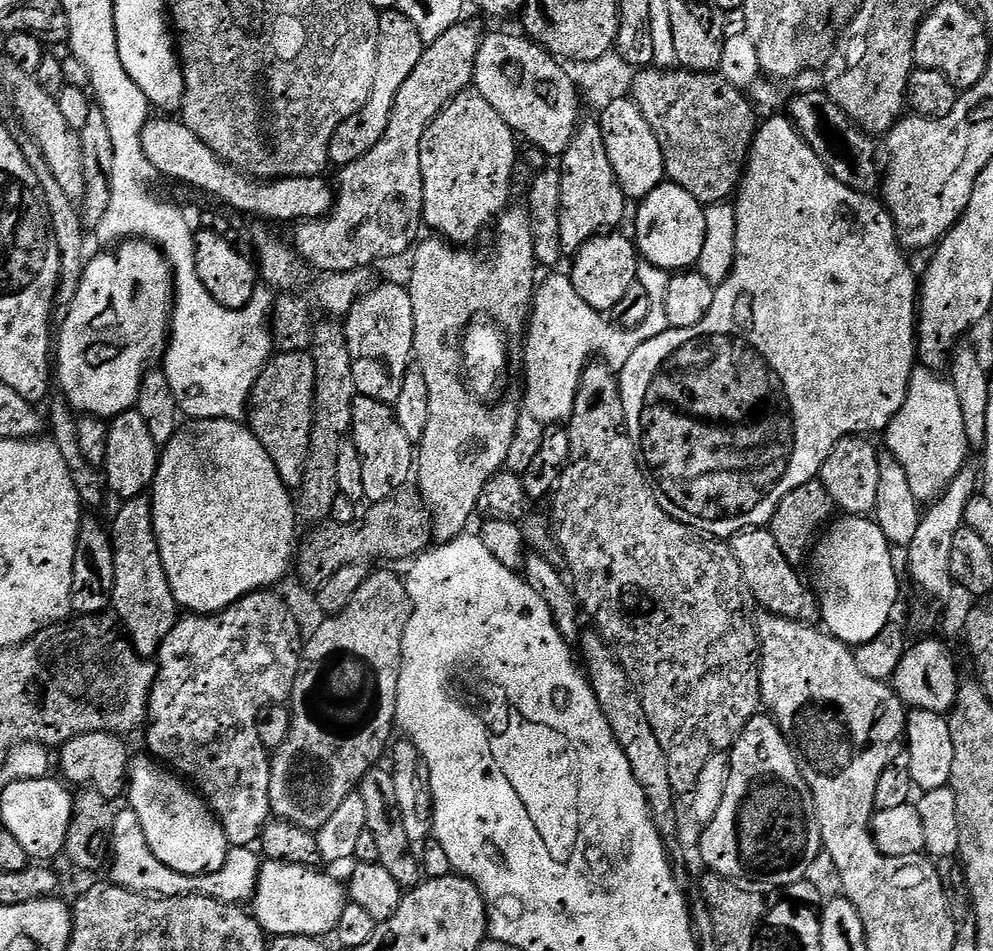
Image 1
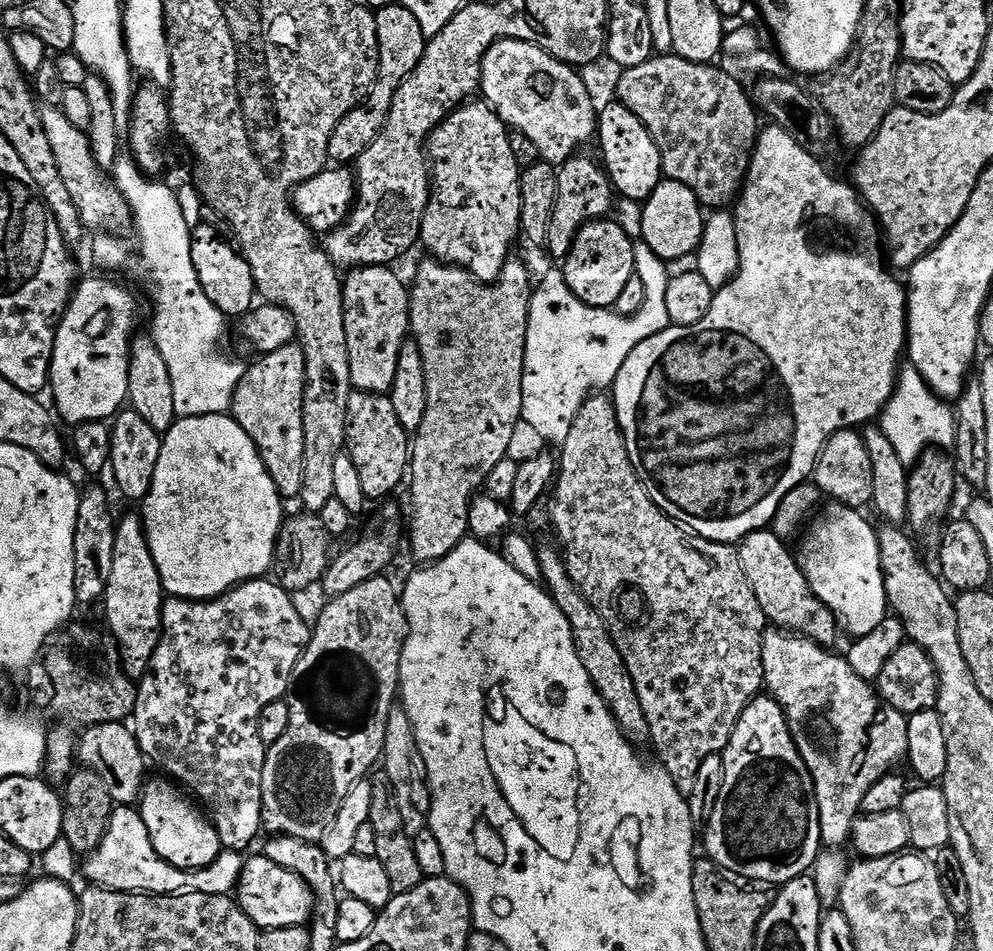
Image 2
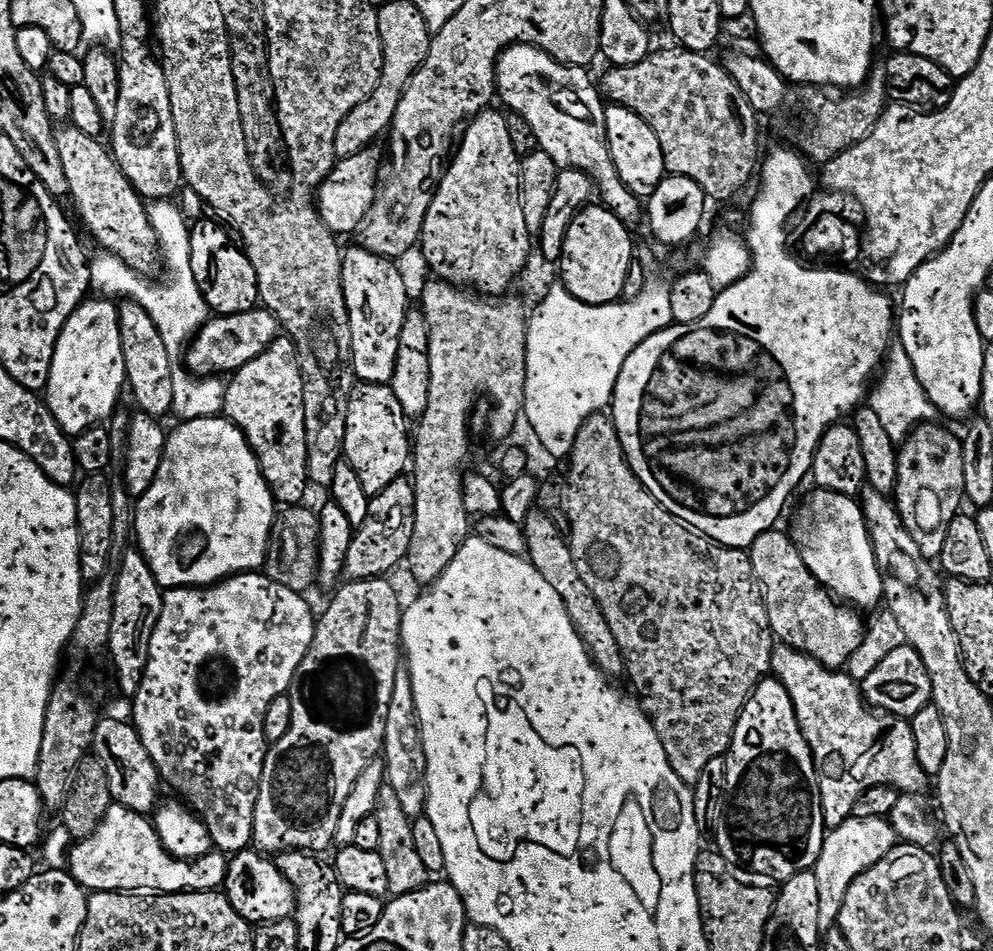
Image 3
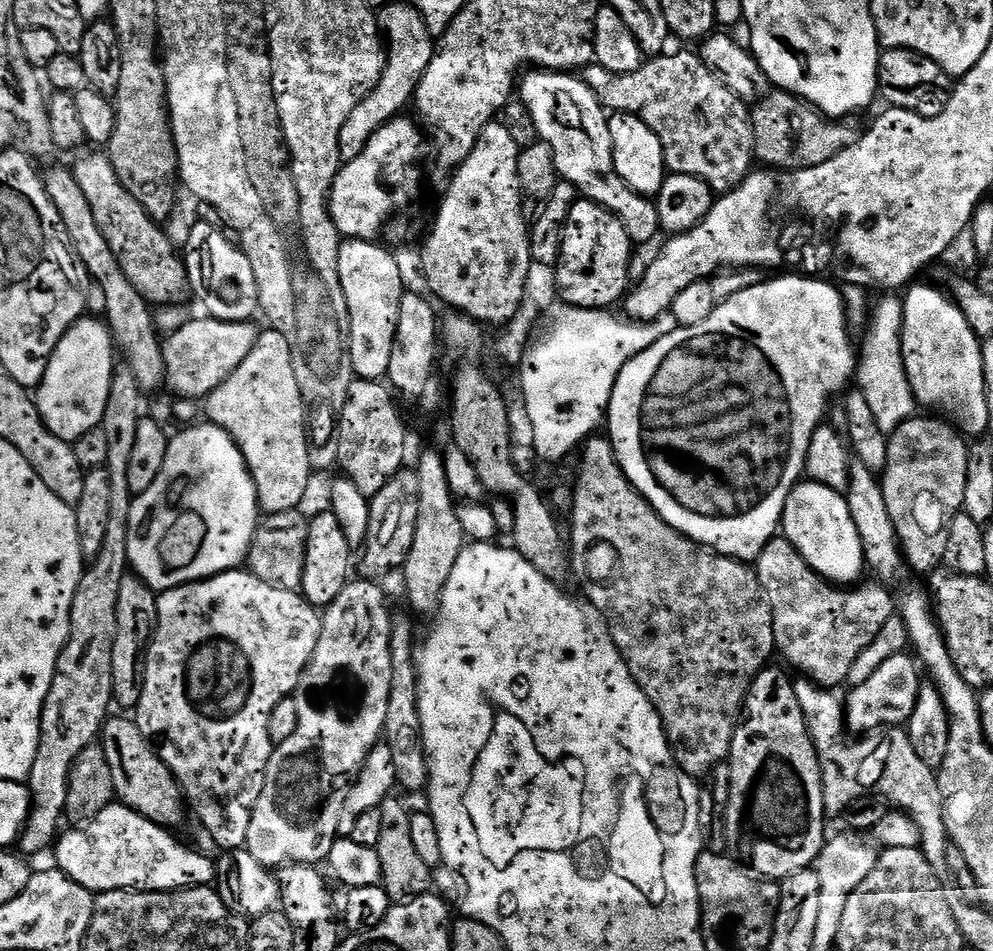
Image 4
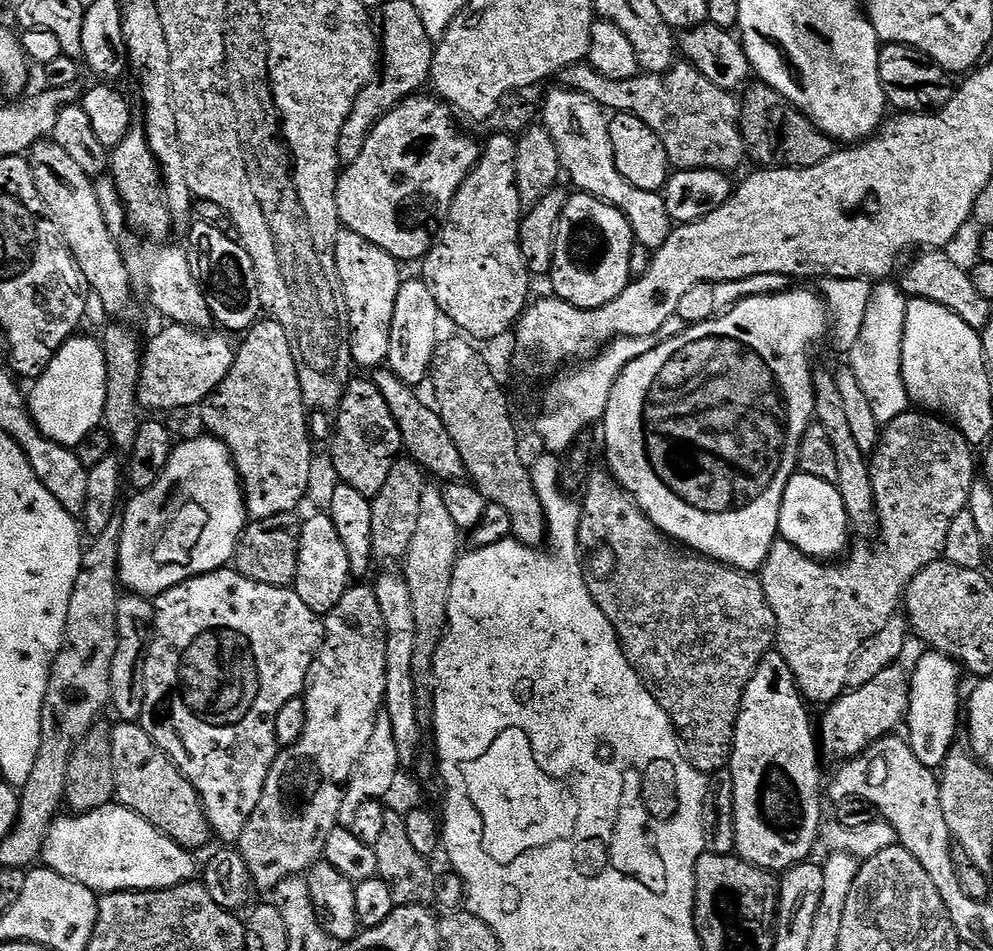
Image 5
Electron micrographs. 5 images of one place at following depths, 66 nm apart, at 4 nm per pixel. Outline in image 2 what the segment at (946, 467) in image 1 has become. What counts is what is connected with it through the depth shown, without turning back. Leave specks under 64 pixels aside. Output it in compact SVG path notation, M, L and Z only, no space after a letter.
M911 366L901 367L896 389L878 417L878 427L907 466L915 465L929 450L952 450L956 447L956 413L953 405L933 393L922 374Z

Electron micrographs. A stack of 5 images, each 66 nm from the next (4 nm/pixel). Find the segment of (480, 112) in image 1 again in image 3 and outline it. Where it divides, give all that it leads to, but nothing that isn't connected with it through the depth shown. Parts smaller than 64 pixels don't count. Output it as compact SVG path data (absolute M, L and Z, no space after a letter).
M496 111L480 113L463 129L458 147L440 177L436 193L432 195L432 205L426 214L418 245L419 251L424 251L424 260L435 279L461 290L471 290L484 298L503 297L507 293L504 291L520 280L534 247L534 234L526 226L526 214L520 201L522 160L516 156L514 145L510 142L509 117L503 111Z

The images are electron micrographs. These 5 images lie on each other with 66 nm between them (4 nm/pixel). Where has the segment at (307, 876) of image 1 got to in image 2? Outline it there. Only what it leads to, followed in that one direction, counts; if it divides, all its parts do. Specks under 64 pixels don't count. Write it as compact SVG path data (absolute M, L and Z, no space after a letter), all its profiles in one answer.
M263 854L249 855L244 861L240 882L234 889L241 910L261 930L270 928L303 928L311 921L317 905L310 886L298 874L270 862Z

